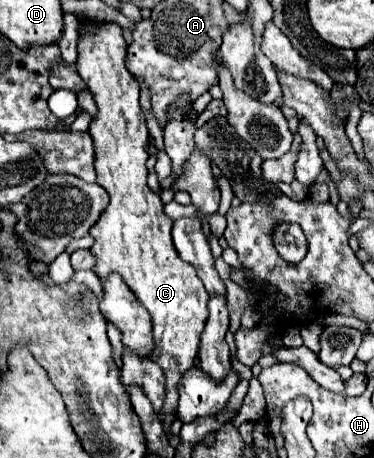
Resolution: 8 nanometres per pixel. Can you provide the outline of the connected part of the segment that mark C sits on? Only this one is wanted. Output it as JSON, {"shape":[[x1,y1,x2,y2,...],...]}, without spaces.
{"shape":[[79,16,79,42,77,42,77,72,87,84,89,92,93,94,93,100,97,104,97,116,93,116,89,124,89,134,93,136,95,142,95,170,97,170,97,184,103,186,109,194,109,204,105,212,101,212,101,218,95,222,95,226,89,230,93,236,93,246,91,254,97,258,95,272,97,276,107,276,109,272,117,272,123,276,125,284,133,290,133,294,139,298,139,302,149,310,153,318,153,340,155,340,155,350,151,354,151,360,157,362,167,378,167,396,165,396,165,406,161,412,161,420,165,428,171,426,175,420,175,406,177,406,177,386,181,376,193,366,197,348,199,348,199,336,205,328,207,320,207,300,209,294,199,280,195,268,187,262,183,262,173,246,171,240,171,226,173,220,163,212,163,202,157,192,151,192,147,186,147,168,145,162,149,158,149,134,145,126,145,118,139,106,139,82,135,76,127,70,125,66,125,54,127,54,127,44,123,40,123,30,117,22,99,22,99,20,89,20]]}

